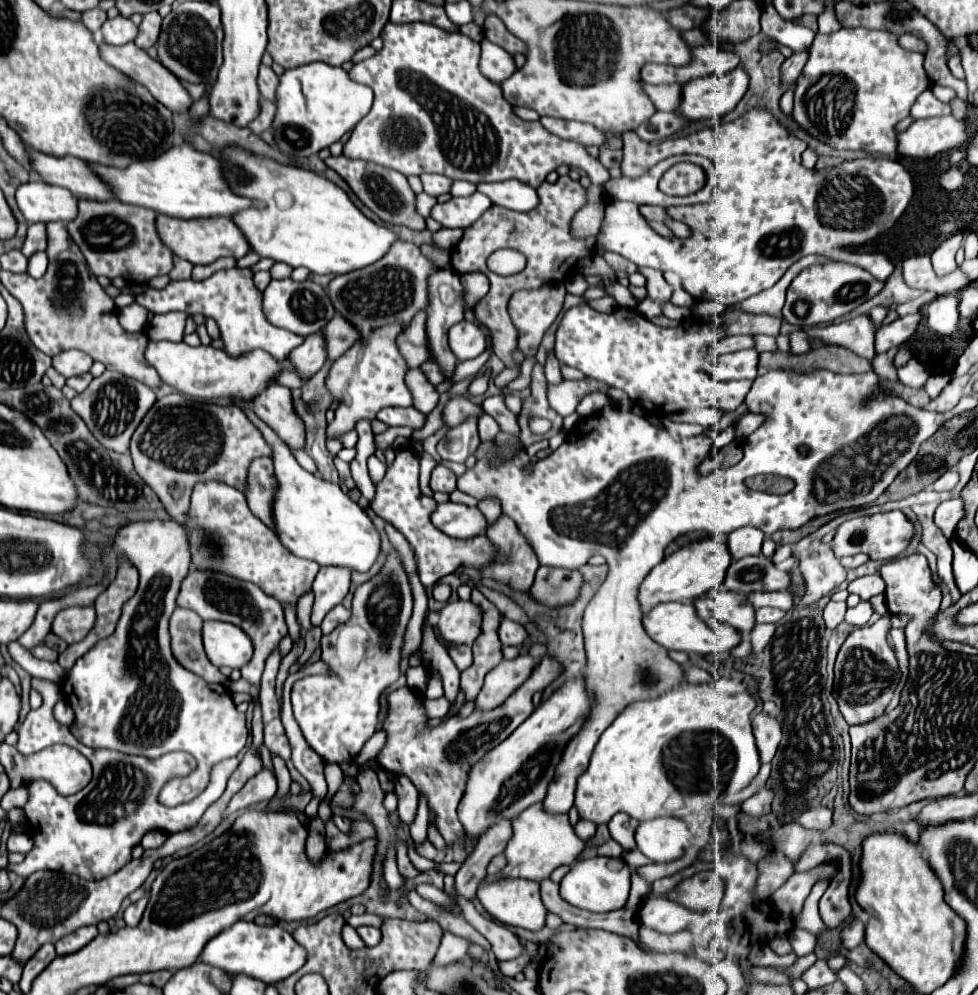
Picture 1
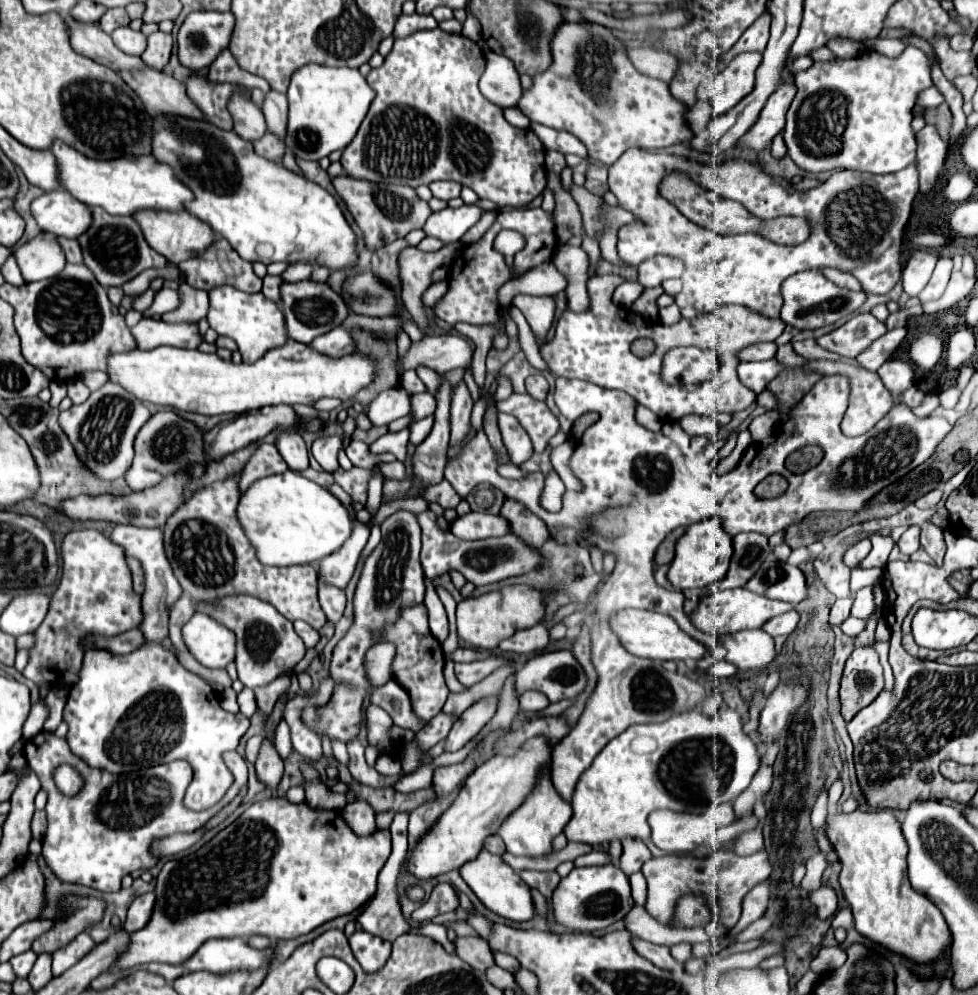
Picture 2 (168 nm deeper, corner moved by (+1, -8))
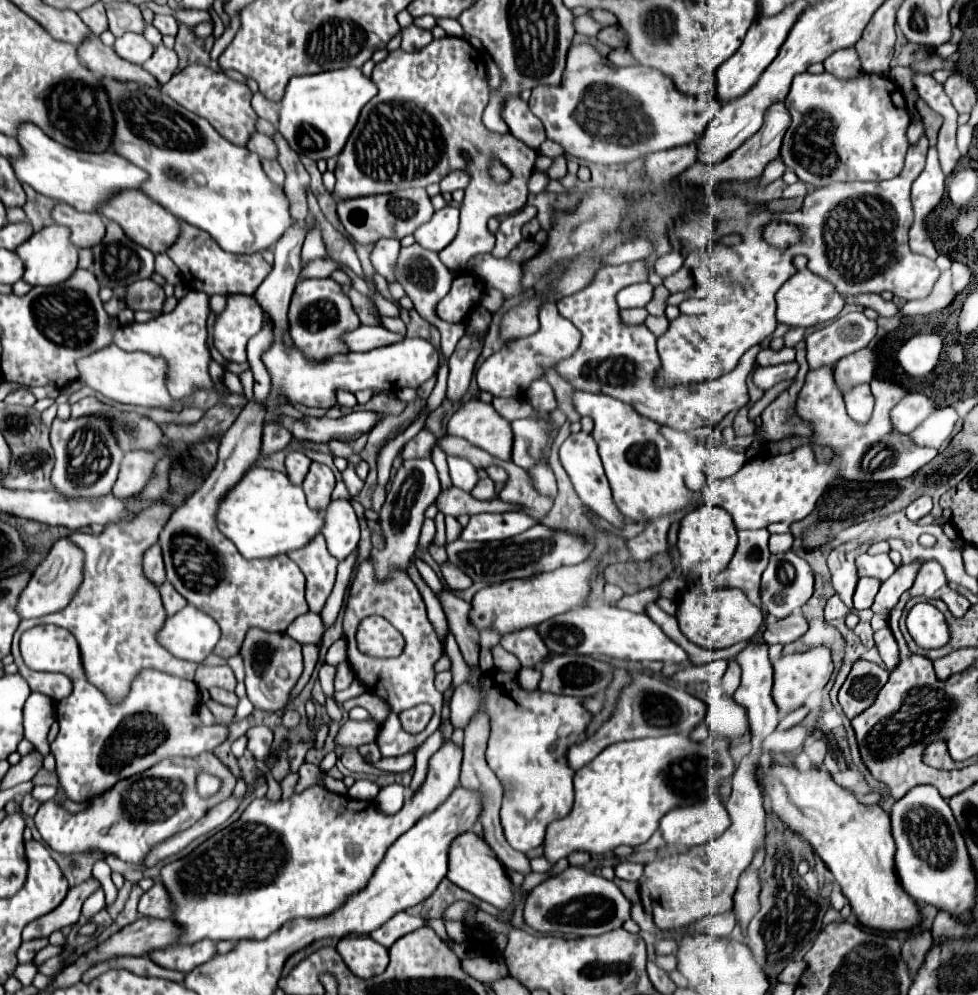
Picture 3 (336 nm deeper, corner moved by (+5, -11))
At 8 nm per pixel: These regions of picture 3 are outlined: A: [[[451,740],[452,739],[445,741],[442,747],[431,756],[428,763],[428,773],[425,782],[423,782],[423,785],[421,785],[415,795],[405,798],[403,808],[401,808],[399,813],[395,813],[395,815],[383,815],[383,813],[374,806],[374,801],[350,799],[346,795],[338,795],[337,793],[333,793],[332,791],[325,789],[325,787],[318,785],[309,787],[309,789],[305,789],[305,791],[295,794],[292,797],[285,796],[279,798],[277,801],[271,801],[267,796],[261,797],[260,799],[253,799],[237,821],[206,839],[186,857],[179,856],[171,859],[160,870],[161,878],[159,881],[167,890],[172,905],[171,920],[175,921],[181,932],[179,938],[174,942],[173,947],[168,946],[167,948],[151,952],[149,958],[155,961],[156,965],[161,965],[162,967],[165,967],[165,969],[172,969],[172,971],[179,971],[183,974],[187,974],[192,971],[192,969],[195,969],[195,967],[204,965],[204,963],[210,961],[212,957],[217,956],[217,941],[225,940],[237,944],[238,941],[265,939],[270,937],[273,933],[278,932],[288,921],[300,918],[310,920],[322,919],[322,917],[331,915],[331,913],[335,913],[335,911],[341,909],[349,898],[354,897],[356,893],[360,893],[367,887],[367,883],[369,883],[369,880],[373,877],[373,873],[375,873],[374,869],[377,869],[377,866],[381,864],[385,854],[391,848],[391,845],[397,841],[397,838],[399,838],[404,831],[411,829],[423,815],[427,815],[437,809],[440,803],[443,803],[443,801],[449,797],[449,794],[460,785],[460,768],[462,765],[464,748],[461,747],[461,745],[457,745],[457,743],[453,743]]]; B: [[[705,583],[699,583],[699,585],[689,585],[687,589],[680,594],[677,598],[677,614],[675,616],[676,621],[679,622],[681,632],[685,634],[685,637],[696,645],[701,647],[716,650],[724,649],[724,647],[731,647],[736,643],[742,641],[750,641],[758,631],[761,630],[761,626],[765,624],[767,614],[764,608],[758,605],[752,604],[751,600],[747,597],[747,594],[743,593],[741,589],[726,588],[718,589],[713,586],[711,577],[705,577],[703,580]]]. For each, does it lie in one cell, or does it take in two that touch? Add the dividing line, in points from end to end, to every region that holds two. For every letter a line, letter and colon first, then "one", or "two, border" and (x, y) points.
A: two, border (215, 942), (211, 939), (199, 939), (192, 944), (182, 944), (173, 947)
B: one

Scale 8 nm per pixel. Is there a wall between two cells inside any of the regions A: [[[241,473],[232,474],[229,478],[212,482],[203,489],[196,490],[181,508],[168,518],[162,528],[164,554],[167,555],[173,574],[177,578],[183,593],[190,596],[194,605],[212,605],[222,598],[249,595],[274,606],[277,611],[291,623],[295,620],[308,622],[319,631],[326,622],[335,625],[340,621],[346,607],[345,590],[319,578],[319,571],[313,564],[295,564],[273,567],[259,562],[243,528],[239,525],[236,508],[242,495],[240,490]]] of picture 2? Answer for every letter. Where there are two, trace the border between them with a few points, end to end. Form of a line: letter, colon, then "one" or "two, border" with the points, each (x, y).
A: two, border (319, 578), (317, 580), (317, 600), (328, 621)

